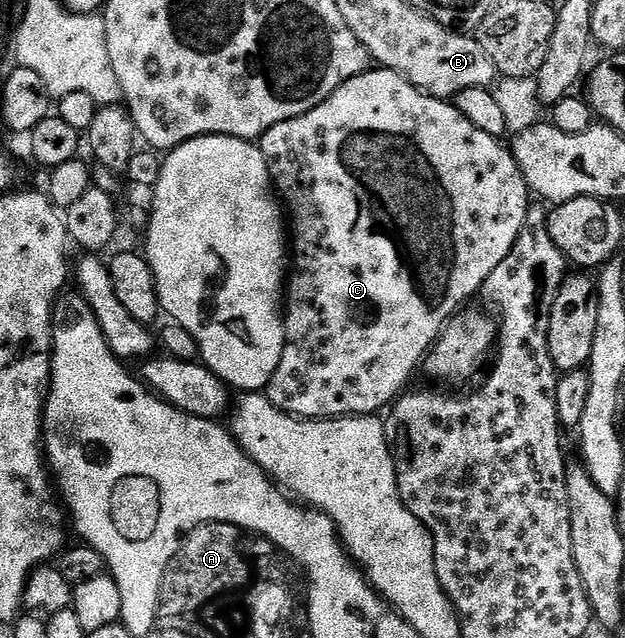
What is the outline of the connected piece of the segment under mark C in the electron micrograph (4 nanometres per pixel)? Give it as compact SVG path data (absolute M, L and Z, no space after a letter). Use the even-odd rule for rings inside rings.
M380 67L370 68L368 71L353 77L347 83L343 83L330 97L323 99L319 107L299 115L295 119L287 119L275 127L271 127L259 138L259 144L263 151L263 159L267 159L269 176L272 177L276 192L287 210L288 220L291 222L291 276L287 281L287 308L285 314L285 346L283 355L279 359L279 367L275 367L275 375L271 375L267 386L267 396L275 407L279 407L285 413L291 413L295 417L306 419L328 419L330 417L364 417L366 415L377 415L382 411L388 410L398 397L406 392L409 380L413 377L413 372L422 368L423 362L434 343L439 340L442 329L449 324L453 314L458 312L466 304L468 297L473 297L482 292L485 288L485 281L507 259L511 247L515 247L515 239L519 239L519 231L523 231L525 220L529 214L531 204L531 194L528 183L523 179L521 168L517 165L517 160L513 158L512 152L508 148L501 146L502 142L496 137L492 137L487 131L480 130L471 123L467 116L457 110L454 102L449 99L432 97L430 93L425 93L422 89L416 89L405 77L399 76L395 71Z

